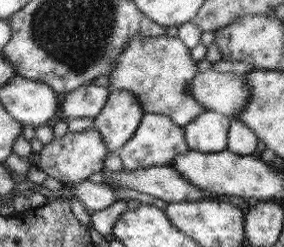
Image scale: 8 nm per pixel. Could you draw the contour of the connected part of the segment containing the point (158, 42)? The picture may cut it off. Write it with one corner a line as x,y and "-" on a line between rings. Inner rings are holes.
135,37
107,75
110,85
135,94
146,113
159,113
185,128
207,111
189,94
189,83
198,73
198,61
191,57
191,50
179,37

